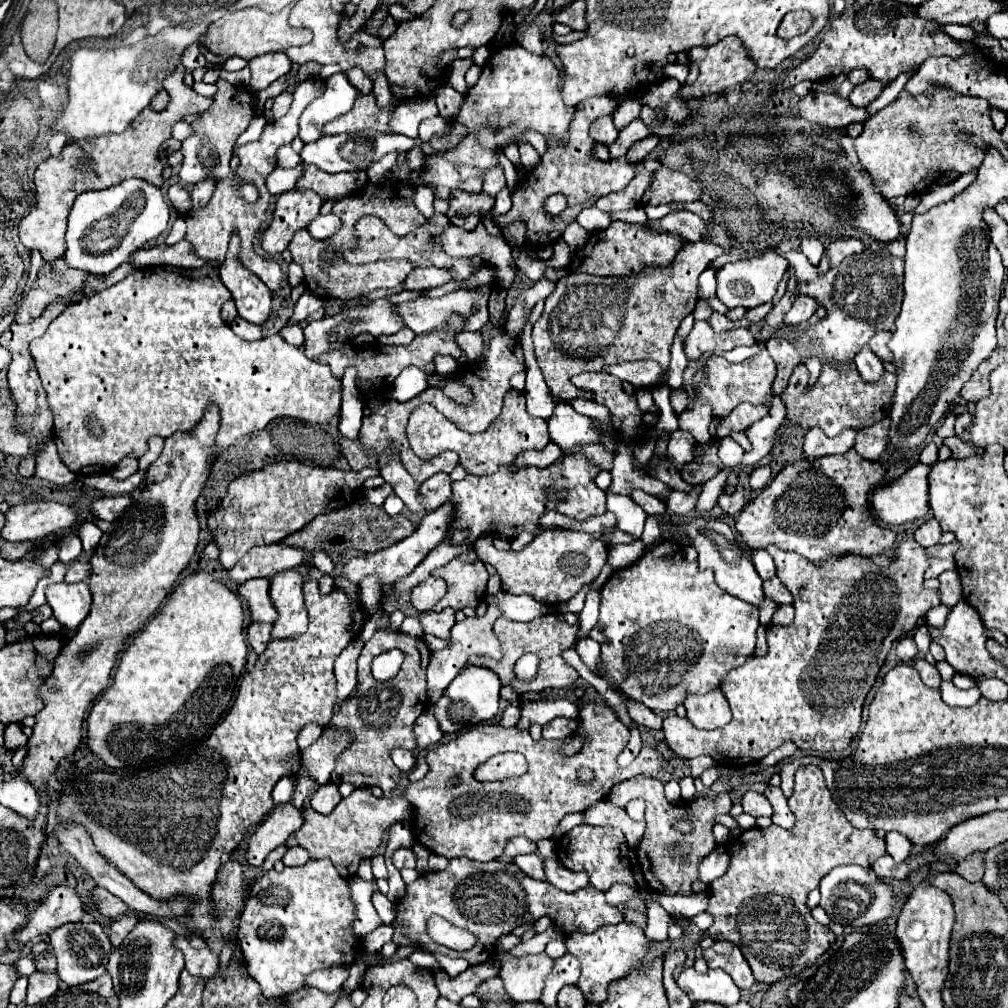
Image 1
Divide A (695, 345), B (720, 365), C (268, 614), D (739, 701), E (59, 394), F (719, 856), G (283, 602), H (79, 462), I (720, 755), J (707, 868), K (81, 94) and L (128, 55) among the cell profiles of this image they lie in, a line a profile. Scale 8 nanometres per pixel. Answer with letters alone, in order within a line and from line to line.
A
B
C
D I
E H
F J
G
K L

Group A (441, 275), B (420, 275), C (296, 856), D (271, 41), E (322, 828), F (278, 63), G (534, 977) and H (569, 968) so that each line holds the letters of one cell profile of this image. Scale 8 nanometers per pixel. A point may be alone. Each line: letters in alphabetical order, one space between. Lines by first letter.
A B
C
D
E
F
G
H

